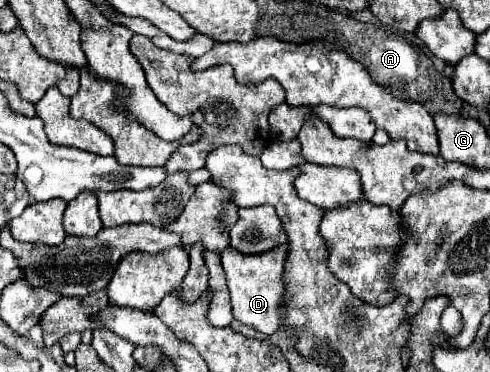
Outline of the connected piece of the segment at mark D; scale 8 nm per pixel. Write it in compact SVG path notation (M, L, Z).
M231 245L221 251L221 263L223 271L227 275L227 287L231 291L231 305L233 305L233 317L239 323L245 323L253 329L257 329L263 335L271 335L279 329L281 315L279 315L279 303L283 295L283 261L287 255L287 245L275 247L271 251L259 253L259 255L245 255Z

